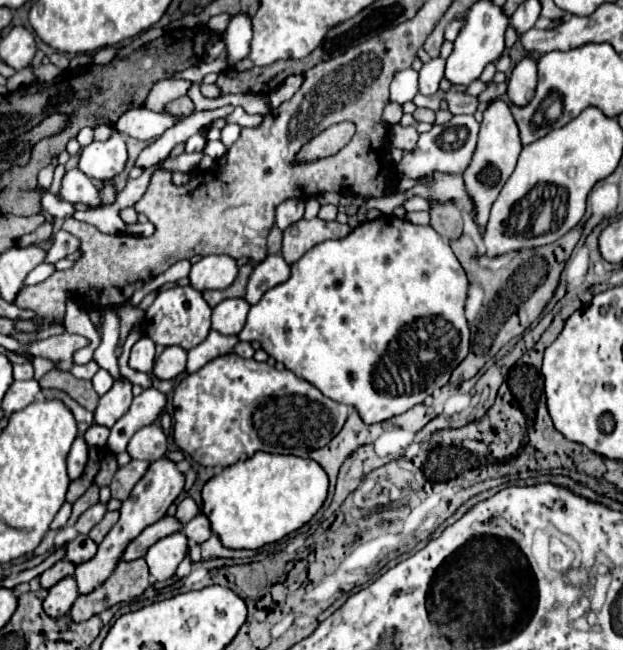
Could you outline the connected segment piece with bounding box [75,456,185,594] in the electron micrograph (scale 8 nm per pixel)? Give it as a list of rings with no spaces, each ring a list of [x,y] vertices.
[[[167,456],[155,460],[149,464],[145,476],[135,484],[135,488],[131,490],[131,496],[123,502],[121,506],[121,518],[119,522],[111,528],[111,532],[105,536],[105,540],[99,544],[99,550],[97,554],[87,560],[85,564],[79,564],[77,570],[75,570],[75,580],[77,580],[77,586],[79,586],[79,592],[81,594],[87,594],[91,592],[93,588],[97,588],[101,582],[105,582],[105,578],[113,572],[113,568],[117,566],[125,546],[137,538],[147,526],[155,524],[157,520],[161,520],[167,512],[167,508],[175,502],[175,498],[181,494],[185,486],[185,474],[177,468],[175,462],[171,462]]]

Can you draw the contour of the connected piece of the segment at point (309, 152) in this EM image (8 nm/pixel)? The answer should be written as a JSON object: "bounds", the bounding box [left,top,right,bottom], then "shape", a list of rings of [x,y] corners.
{"bounds":[299,122,355,160],"shape":[[[339,122],[327,128],[319,136],[315,136],[307,146],[303,146],[299,160],[317,160],[339,152],[353,138],[353,132],[355,132],[353,122]]]}

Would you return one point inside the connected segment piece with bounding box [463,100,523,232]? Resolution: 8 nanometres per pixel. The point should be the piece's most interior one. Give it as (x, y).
(499, 146)

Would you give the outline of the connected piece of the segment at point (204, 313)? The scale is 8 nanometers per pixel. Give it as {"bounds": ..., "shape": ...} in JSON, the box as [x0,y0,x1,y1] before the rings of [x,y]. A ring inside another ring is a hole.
{"bounds":[143,286,211,350],"shape":[[[177,286],[157,294],[155,302],[147,308],[147,316],[143,322],[145,334],[161,346],[181,346],[183,350],[191,350],[199,346],[207,334],[211,332],[211,308],[203,300],[201,292],[193,286]]]}

